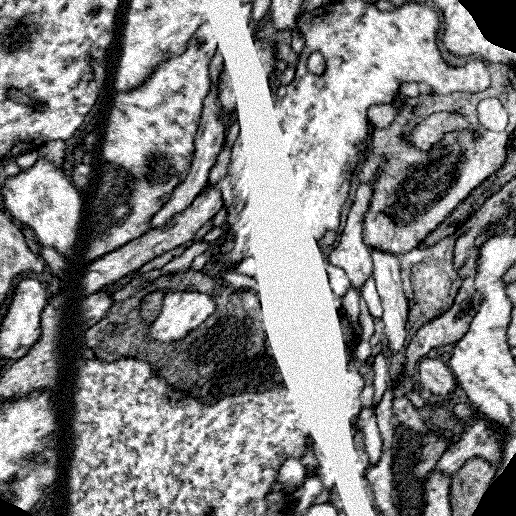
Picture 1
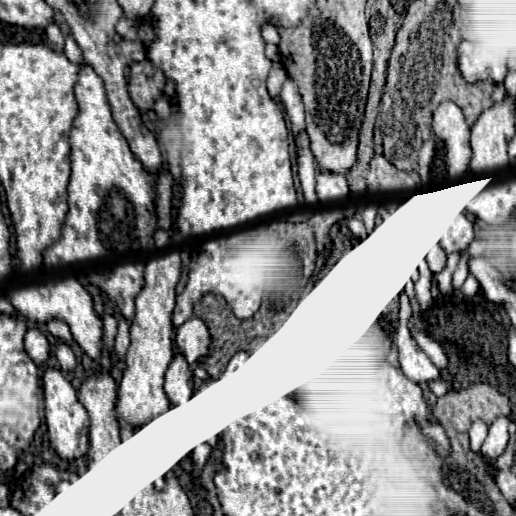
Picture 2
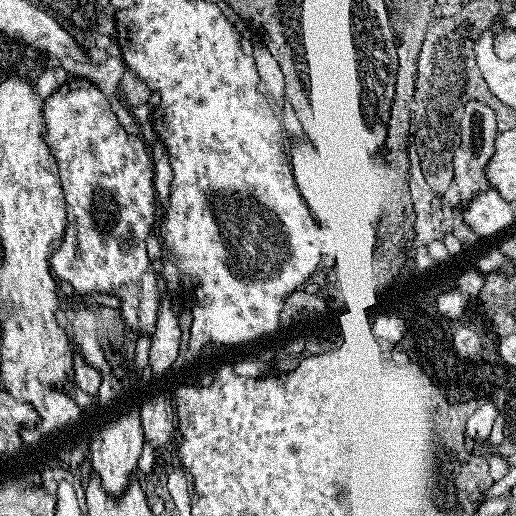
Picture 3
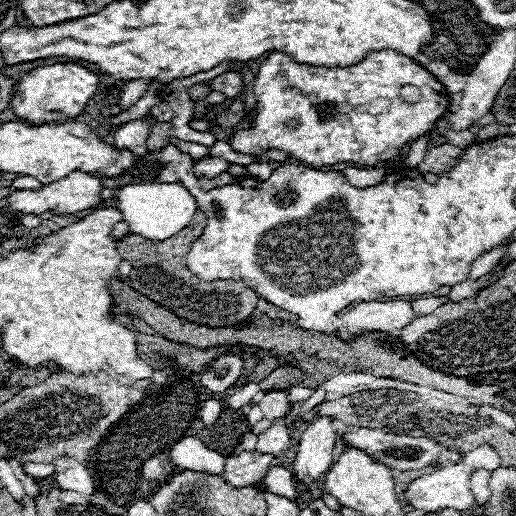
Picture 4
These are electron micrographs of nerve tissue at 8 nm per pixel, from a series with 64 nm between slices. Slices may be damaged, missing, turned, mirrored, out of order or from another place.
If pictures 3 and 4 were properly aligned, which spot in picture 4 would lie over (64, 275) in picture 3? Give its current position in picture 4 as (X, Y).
(263, 63)

